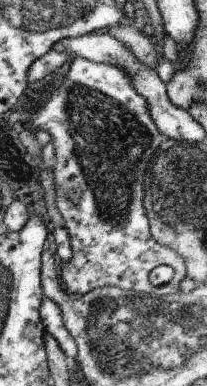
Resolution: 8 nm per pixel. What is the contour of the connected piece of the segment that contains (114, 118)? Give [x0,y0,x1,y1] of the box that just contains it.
[24,56,185,296]

